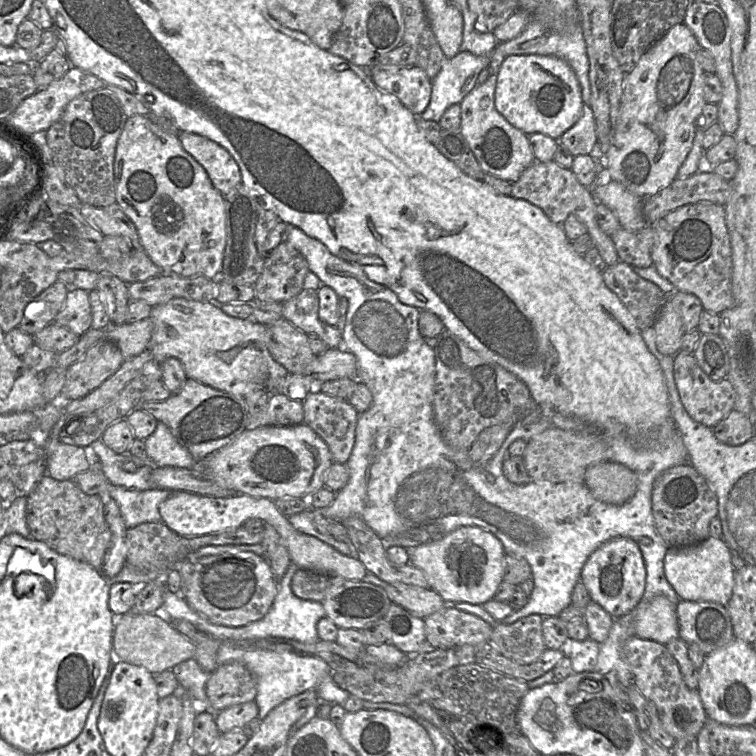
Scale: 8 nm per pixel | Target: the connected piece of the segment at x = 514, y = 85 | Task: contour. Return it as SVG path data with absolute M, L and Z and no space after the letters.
M510 55L497 73L495 108L526 135L541 133L559 139L580 118L583 104L574 71L565 60L556 56Z

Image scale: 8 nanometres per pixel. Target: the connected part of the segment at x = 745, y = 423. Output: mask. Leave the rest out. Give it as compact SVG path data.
M734 409L712 429L718 441L731 446L739 446L755 436L753 420Z

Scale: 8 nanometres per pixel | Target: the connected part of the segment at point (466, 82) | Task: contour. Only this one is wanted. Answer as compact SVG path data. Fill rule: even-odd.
M460 51L455 57L445 59L440 72L432 79L430 102L419 118L439 122L444 112L453 104L459 104L476 86L480 72L489 67L490 56L477 56L467 51Z

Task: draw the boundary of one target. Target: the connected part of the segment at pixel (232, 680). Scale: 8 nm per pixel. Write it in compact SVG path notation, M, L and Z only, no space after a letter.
M239 662L218 665L206 683L206 695L218 713L225 708L254 701L256 681L250 671Z

